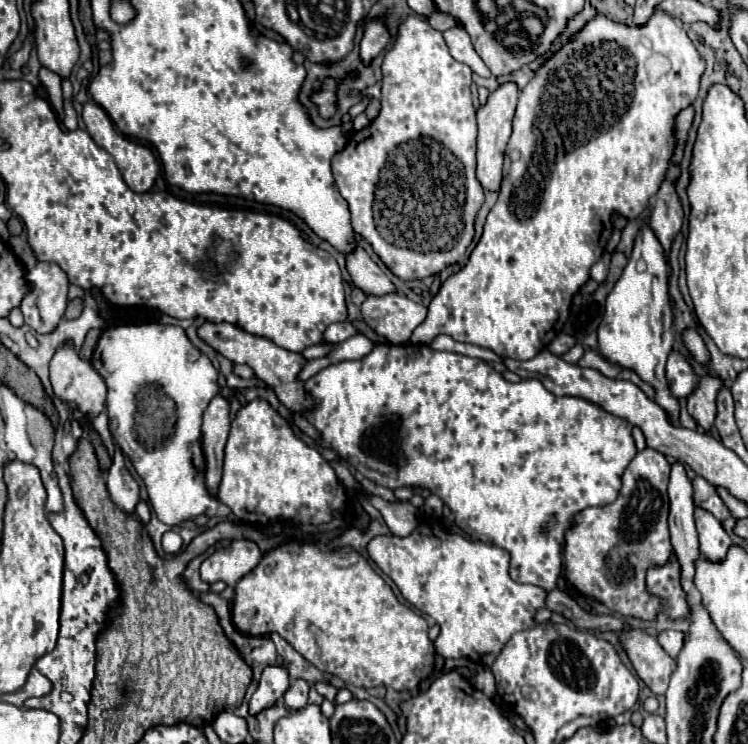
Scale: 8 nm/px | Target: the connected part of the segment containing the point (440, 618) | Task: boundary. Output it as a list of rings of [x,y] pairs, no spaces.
[[[427,517],[427,525],[417,525],[407,537],[377,535],[369,541],[367,551],[369,557],[377,563],[377,567],[395,581],[401,595],[421,613],[427,613],[439,623],[441,633],[435,639],[435,649],[445,659],[469,657],[475,663],[491,667],[509,637],[517,631],[531,629],[535,625],[535,613],[545,607],[545,589],[537,585],[523,585],[511,579],[509,553],[505,549],[481,541],[475,543],[463,535],[443,531],[439,519],[435,517]]]

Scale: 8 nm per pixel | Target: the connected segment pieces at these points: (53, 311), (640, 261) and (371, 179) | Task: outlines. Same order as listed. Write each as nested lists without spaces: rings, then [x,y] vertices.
[[[37,263],[27,269],[27,295],[21,301],[21,311],[31,329],[51,333],[61,321],[67,307],[69,279],[55,263]]]
[[[645,225],[633,245],[623,275],[615,283],[613,291],[607,295],[605,315],[599,325],[599,351],[611,363],[633,369],[645,383],[655,389],[655,403],[667,409],[673,425],[679,423],[679,401],[671,395],[665,379],[665,361],[673,347],[673,311],[667,291],[667,261],[663,257],[663,247],[655,239],[653,231]]]
[[[411,15],[407,17],[407,21],[401,25],[399,35],[393,43],[393,49],[385,55],[383,59],[383,97],[381,97],[381,111],[375,117],[375,121],[361,129],[355,131],[345,149],[339,151],[333,159],[331,159],[331,169],[333,169],[333,177],[337,183],[339,193],[347,199],[349,209],[351,209],[351,223],[353,223],[353,230],[355,233],[365,237],[365,241],[369,241],[369,245],[373,247],[373,251],[379,255],[379,259],[391,269],[393,275],[397,275],[403,281],[413,281],[413,279],[425,279],[429,275],[439,273],[441,269],[445,269],[447,265],[459,263],[465,257],[465,251],[469,247],[469,243],[473,241],[473,221],[477,211],[483,205],[485,199],[485,189],[483,185],[479,185],[479,179],[475,177],[475,139],[477,139],[477,121],[475,121],[475,107],[471,103],[471,75],[473,71],[465,65],[455,61],[449,55],[447,43],[443,39],[443,35],[433,29],[429,25],[429,21],[425,21],[423,17]]]

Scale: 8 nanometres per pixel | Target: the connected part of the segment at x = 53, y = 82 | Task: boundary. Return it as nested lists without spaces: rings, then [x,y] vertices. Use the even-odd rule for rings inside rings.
[[[47,67],[39,69],[39,81],[47,87],[49,91],[49,101],[53,105],[53,109],[57,111],[57,115],[63,119],[63,103],[61,103],[61,77],[57,73],[53,73]]]

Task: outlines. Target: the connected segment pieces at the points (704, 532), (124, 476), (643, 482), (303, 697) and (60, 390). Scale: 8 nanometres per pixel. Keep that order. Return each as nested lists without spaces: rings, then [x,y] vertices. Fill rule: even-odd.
[[[695,507],[695,523],[699,533],[699,549],[703,557],[711,561],[721,561],[731,545],[731,539],[723,529],[721,521],[715,519],[713,513],[707,513],[705,509]]]
[[[119,447],[115,449],[113,463],[107,471],[107,489],[117,507],[121,507],[127,513],[135,513],[135,505],[139,501],[139,485],[131,477],[131,473],[125,465],[125,455]]]
[[[645,447],[623,473],[619,497],[603,507],[587,507],[575,513],[575,525],[565,531],[565,573],[585,595],[595,597],[611,611],[639,619],[653,619],[661,601],[647,593],[645,571],[649,565],[665,563],[671,553],[669,541],[669,463],[663,453]]]
[[[297,679],[291,683],[291,687],[285,691],[283,699],[285,699],[285,705],[289,709],[301,709],[307,705],[307,695],[309,695],[309,681],[305,679]]]
[[[73,341],[63,343],[63,347],[59,347],[51,359],[51,385],[57,397],[61,397],[67,403],[73,403],[79,411],[87,413],[87,415],[97,415],[103,411],[105,407],[105,399],[107,399],[107,385],[103,381],[103,377],[93,369],[93,365],[85,359],[81,359],[73,347]]]

